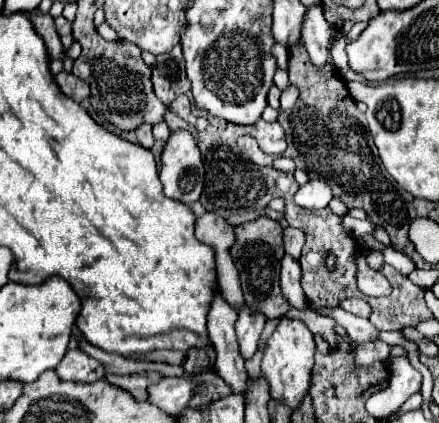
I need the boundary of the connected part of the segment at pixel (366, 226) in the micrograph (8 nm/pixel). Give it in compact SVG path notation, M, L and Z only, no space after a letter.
M345 215L345 217L343 217L343 229L345 229L349 235L355 235L357 239L363 237L365 233L373 233L373 225L371 225L369 221L353 219L351 215Z

